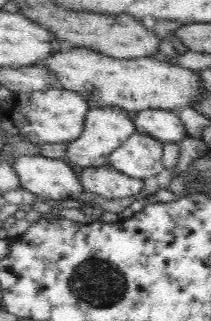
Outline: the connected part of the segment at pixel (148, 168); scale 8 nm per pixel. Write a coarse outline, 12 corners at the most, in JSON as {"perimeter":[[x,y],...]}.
{"perimeter":[[135,132],[109,164],[134,179],[165,169],[162,141]]}

